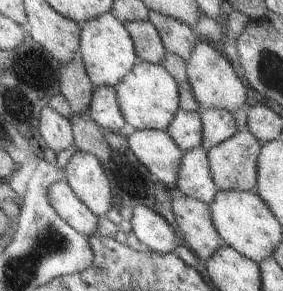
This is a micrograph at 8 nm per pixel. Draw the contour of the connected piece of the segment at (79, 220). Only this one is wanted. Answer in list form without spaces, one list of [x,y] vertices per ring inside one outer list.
[[[54,181],[46,195],[50,199],[50,206],[60,219],[81,235],[93,235],[98,227],[99,217],[96,217],[68,187],[64,181]]]

